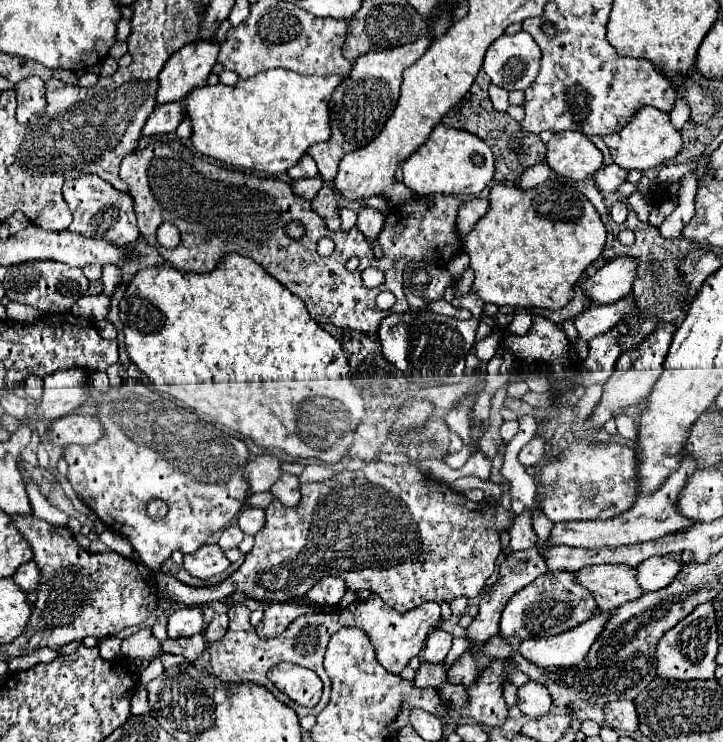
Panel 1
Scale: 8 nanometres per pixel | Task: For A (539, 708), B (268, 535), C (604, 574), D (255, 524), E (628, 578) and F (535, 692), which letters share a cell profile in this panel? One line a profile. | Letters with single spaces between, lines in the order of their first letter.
A F
B
C E
D

